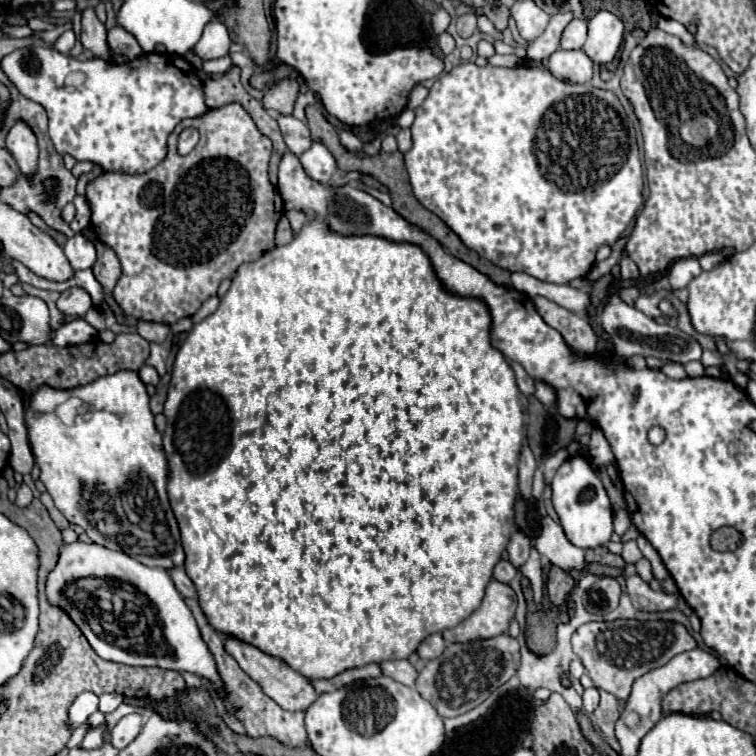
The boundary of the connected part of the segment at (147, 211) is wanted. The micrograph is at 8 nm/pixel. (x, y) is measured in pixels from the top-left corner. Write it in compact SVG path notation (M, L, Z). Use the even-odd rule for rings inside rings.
M231 103L219 109L209 109L201 117L181 121L169 135L167 159L149 173L125 175L111 171L99 175L87 185L91 225L99 239L117 253L123 267L123 275L113 289L113 297L127 315L165 325L191 317L207 297L217 293L217 287L225 277L235 275L243 261L255 261L275 249L275 229L283 215L283 201L267 175L269 155L271 141L259 133L253 119L239 103ZM187 127L197 129L201 139L187 157L181 157L177 153L177 137ZM155 225L157 229L167 229L169 233L165 239L165 255L159 257L151 251L153 231L147 231L155 229Z

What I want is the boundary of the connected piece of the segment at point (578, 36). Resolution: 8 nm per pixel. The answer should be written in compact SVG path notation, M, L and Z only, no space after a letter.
M573 19L561 37L561 49L581 49L587 39L587 23L585 19Z

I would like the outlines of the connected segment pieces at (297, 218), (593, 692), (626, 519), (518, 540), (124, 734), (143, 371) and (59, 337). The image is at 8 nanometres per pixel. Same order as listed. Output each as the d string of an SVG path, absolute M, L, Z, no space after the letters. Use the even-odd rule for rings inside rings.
M287 211L285 215L289 217L289 223L291 223L291 229L293 229L293 233L301 231L301 227L303 227L305 223L309 223L309 217L307 217L305 213L299 213L299 211Z
M595 687L585 689L585 693L583 693L583 707L585 707L585 713L587 713L587 715L593 713L593 711L597 709L597 705L599 705L599 691L597 691Z
M625 509L617 511L617 513L615 513L615 519L613 519L613 525L615 525L615 533L625 533L627 527L631 525L631 517L629 517L629 513L627 513Z
M515 529L515 533L511 535L511 541L509 541L509 545L507 545L507 551L509 551L509 561L511 561L517 569L527 561L529 549L531 549L531 539L529 539L523 531Z
M137 713L123 717L123 719L113 727L111 737L109 737L109 743L111 743L115 749L127 747L127 745L139 735L141 723L143 723L143 719L141 719L141 715L137 715Z
M143 365L141 369L139 369L139 377L141 377L141 381L143 383L151 383L151 385L157 385L159 383L159 373L155 371L155 367L149 367L149 365Z
M73 319L67 325L53 331L51 343L59 345L59 347L67 347L67 345L87 343L87 341L93 341L93 339L97 339L97 329L91 327L85 319Z

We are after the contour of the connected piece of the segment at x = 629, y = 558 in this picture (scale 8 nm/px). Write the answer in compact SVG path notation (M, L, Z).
M627 541L627 543L623 543L623 553L621 553L621 557L623 557L627 563L637 563L643 555L641 555L641 551L639 551L639 547L637 547L635 541Z

